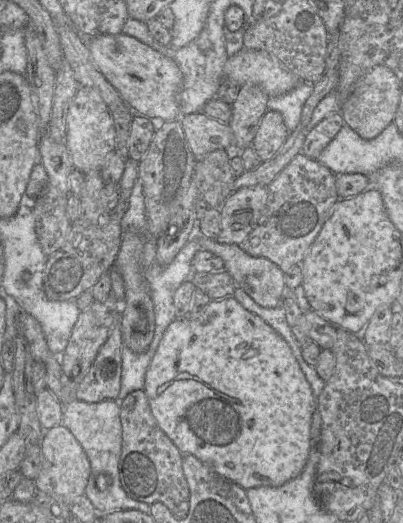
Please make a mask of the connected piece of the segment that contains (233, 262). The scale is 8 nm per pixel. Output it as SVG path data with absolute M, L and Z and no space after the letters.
M195 228L189 239L197 239L201 250L210 251L219 256L224 262L224 269L258 305L274 308L282 303L285 295L285 273L272 261L264 257L254 257L246 253L238 244L220 243L216 239L208 238Z

